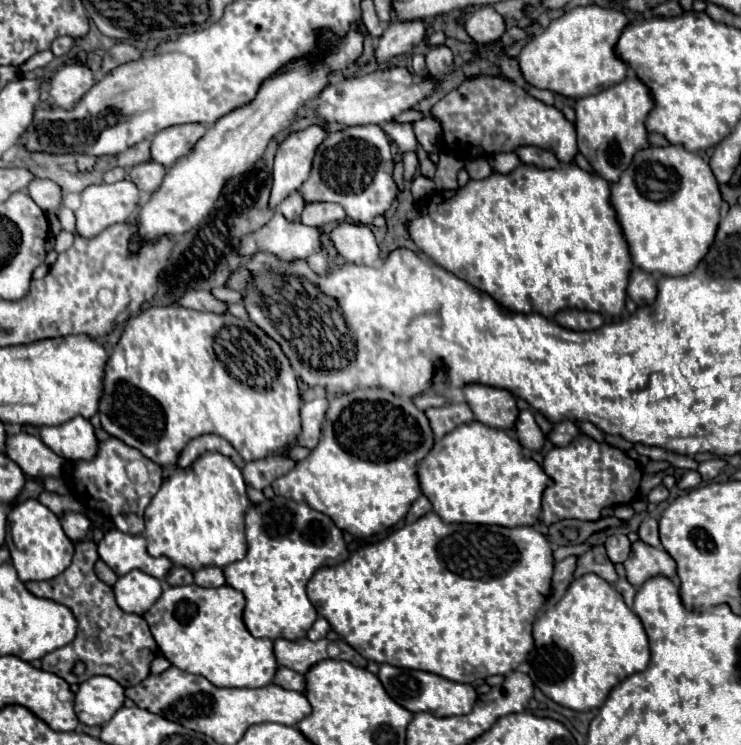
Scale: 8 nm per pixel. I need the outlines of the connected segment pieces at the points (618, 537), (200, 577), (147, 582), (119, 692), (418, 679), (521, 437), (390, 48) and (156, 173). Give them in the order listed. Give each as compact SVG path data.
M618 532L618 534L610 534L604 542L606 546L606 552L608 552L608 558L618 564L618 562L624 562L630 554L630 540L626 534Z
M208 566L194 572L194 582L198 586L224 586L226 578L218 566Z
M132 570L126 576L120 576L114 584L116 602L124 612L144 614L162 594L162 584L146 572Z
M92 676L76 692L76 716L82 724L106 724L124 704L124 688L108 676Z
M382 664L378 678L386 692L406 710L410 712L430 712L434 716L462 716L468 714L476 702L476 690L470 684L460 684L452 680L444 680L442 676L436 676L432 672L422 672L422 670L406 670L406 668L396 668L390 664Z
M522 410L518 414L518 420L514 424L514 434L518 438L518 442L528 448L528 450L540 450L542 442L544 442L544 434L538 428L534 414L530 410Z
M392 20L378 40L376 60L388 60L398 54L408 54L426 38L428 22L426 20Z
M142 162L130 170L130 180L146 194L152 194L158 190L162 178L166 174L166 168L156 162Z

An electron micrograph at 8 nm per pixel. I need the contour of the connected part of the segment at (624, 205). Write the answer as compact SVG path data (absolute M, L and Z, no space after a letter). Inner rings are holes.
M684 146L644 148L620 182L612 184L612 206L630 244L632 262L644 272L684 276L706 256L720 222L720 188L710 166Z

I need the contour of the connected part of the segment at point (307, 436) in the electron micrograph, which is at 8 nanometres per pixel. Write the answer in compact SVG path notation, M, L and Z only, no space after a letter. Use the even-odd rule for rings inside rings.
M318 396L310 402L302 404L302 434L298 436L298 444L306 446L306 448L314 448L320 440L320 426L326 414L326 406L328 400L324 396Z

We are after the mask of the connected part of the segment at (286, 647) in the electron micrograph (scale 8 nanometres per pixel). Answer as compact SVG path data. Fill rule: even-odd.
M300 638L300 640L276 640L274 642L274 652L278 658L280 666L286 666L290 670L296 670L300 674L306 674L314 664L318 664L320 660L328 658L326 652L328 640L308 640L308 638Z

